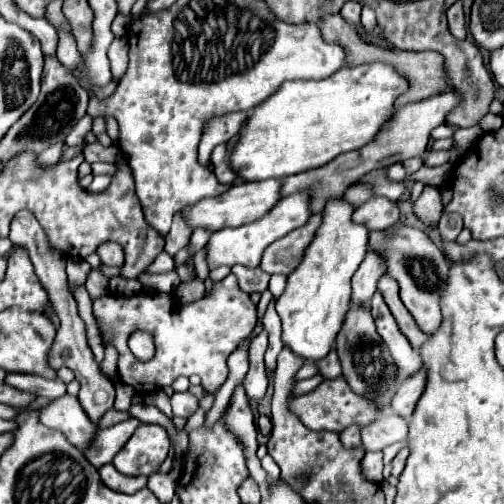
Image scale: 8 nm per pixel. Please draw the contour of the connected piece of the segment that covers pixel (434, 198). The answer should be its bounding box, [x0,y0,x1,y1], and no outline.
[414,187,442,225]

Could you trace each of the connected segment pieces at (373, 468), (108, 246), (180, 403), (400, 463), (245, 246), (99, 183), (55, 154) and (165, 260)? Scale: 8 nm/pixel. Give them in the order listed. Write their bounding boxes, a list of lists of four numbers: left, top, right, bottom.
[[360,451,382,483],[96,241,124,267],[172,391,198,419],[392,447,410,477],[208,191,310,269],[87,175,111,193],[38,143,63,166],[146,251,175,274]]

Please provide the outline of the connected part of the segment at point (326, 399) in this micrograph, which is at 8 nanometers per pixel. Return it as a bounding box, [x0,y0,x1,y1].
[290,377,378,433]

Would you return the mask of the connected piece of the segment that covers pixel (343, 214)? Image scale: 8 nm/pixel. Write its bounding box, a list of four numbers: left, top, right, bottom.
[276,199,368,363]

